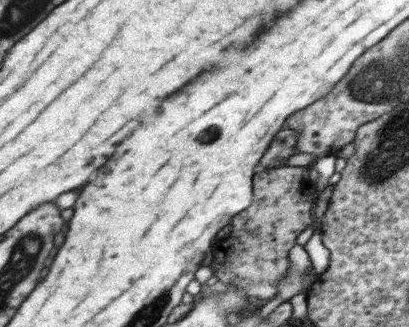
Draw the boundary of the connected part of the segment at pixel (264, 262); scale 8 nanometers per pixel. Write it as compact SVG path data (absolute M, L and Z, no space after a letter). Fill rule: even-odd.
M280 166L260 170L252 180L253 201L247 209L232 217L232 226L225 237L215 242L210 255L211 271L222 284L226 282L242 294L256 298L272 298L277 284L286 274L289 262L287 252L296 243L296 236L310 226L309 210L315 203L315 185L308 179L310 166ZM224 249L232 252L233 259L224 261Z

